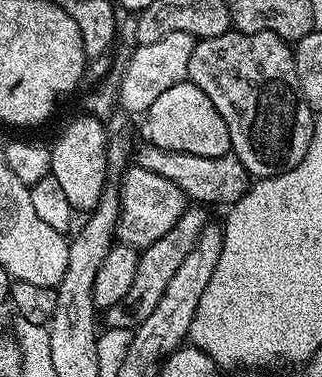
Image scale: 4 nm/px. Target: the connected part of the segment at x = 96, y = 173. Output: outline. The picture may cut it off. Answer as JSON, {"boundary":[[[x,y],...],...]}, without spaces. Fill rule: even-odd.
{"boundary":[[[86,113],[79,114],[78,119],[73,119],[61,131],[61,136],[49,147],[49,169],[59,181],[63,194],[72,205],[74,212],[88,213],[97,206],[104,193],[107,180],[105,175],[109,171],[107,161],[107,138],[105,139],[106,124]]]}

